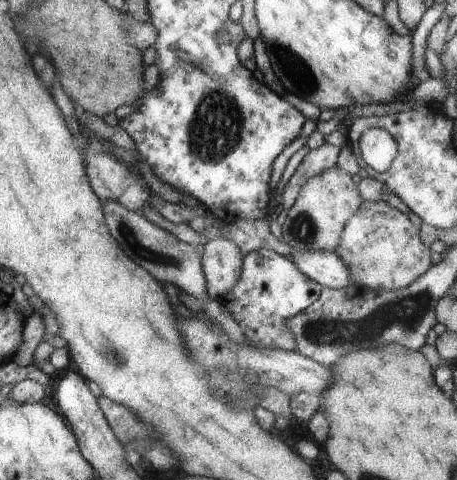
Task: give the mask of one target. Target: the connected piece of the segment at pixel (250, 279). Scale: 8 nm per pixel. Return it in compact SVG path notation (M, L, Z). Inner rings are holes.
M261 249L244 255L240 280L219 302L252 344L296 352L296 340L286 326L286 320L309 308L318 300L322 290L314 280L298 271L288 257Z

